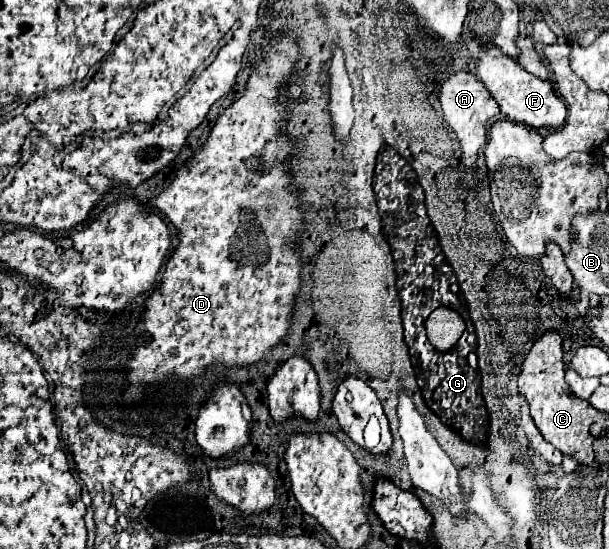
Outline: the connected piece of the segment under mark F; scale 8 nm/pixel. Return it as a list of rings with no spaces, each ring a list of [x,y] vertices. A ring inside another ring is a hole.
[[[497,46],[481,48],[479,64],[475,70],[477,70],[477,76],[481,78],[481,82],[491,92],[491,96],[497,100],[501,112],[509,120],[531,126],[531,128],[561,128],[565,124],[567,108],[561,102],[561,98],[555,94],[553,84],[547,80],[541,80],[537,76],[531,76],[513,58],[505,56]]]

